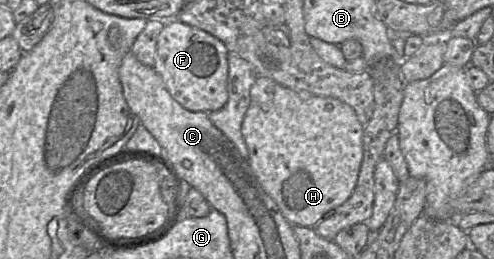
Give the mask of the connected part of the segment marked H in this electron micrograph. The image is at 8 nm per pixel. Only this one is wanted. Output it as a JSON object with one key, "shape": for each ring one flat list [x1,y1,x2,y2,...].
{"shape":[[257,77,250,90,250,105,241,132,246,142,248,163,258,183,292,224,315,227,352,194,363,158,363,130,354,109,332,97,301,95,267,77]]}

